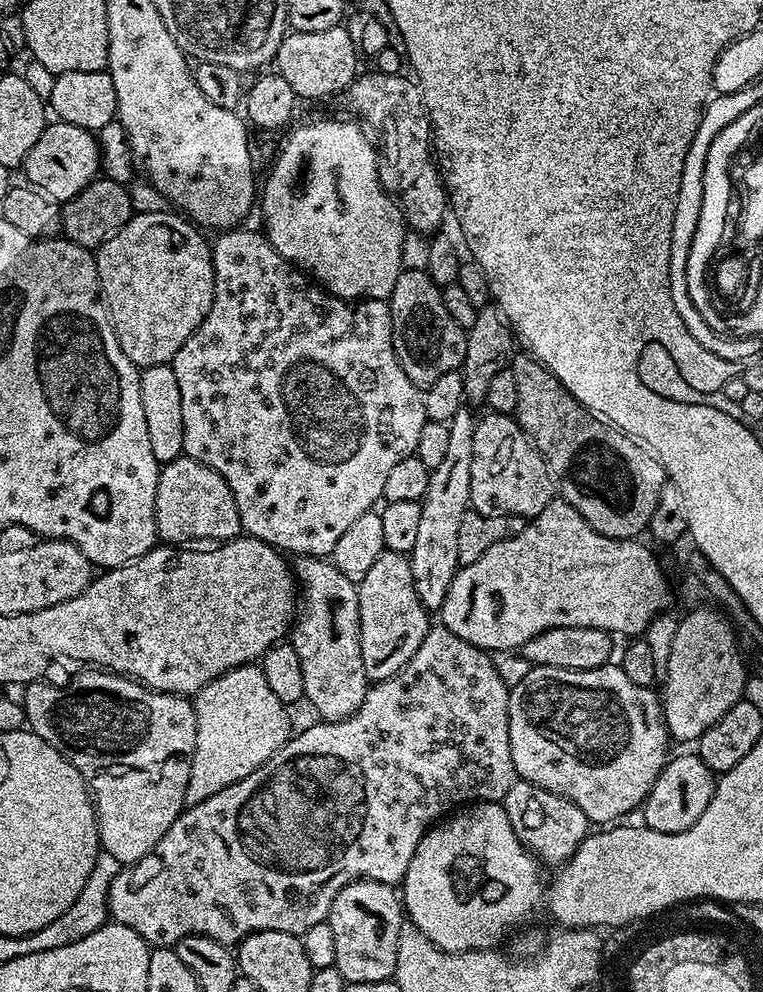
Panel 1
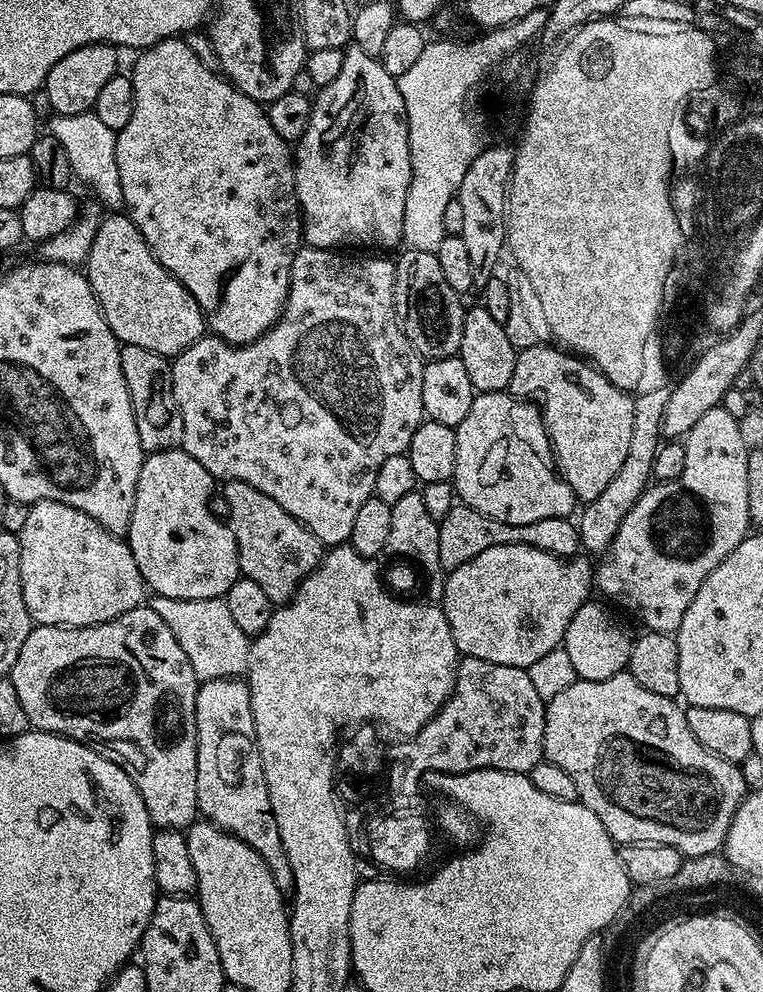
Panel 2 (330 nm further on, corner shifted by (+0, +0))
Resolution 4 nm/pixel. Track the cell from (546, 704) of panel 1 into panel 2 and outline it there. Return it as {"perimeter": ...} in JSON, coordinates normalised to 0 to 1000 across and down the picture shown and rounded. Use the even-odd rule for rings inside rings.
{"perimeter":[[[822,675],[805,679],[793,685],[756,684],[737,700],[726,700],[723,706],[717,707],[713,719],[716,720],[716,740],[713,741],[713,765],[726,768],[726,772],[737,772],[742,780],[752,787],[755,801],[759,809],[765,810],[779,821],[784,821],[784,829],[806,847],[809,852],[815,851],[872,851],[889,856],[896,864],[919,863],[920,861],[938,861],[948,856],[949,846],[959,832],[962,821],[967,813],[975,806],[978,793],[975,794],[975,782],[966,771],[941,764],[941,760],[931,760],[910,740],[904,740],[904,732],[899,732],[896,714],[879,702],[868,700],[852,700],[847,692],[836,692],[836,688]]]}

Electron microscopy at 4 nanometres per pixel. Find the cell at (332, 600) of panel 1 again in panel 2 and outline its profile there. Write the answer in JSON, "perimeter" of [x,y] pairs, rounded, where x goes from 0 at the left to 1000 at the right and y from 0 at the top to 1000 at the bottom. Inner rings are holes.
{"perimeter":[[[300,484],[292,492],[294,508],[299,511],[296,524],[309,543],[318,584],[338,587],[359,611],[376,609],[400,581],[408,579],[425,564],[426,549],[412,537],[401,534],[396,526],[375,518],[359,502],[349,502],[349,498],[333,494],[333,490]]]}

